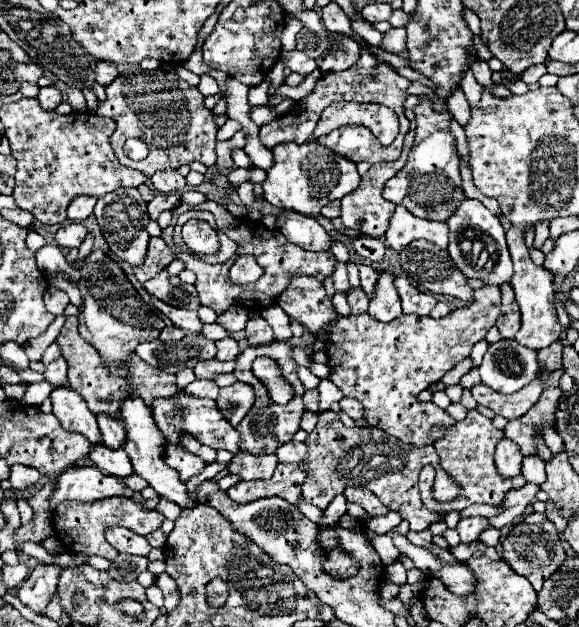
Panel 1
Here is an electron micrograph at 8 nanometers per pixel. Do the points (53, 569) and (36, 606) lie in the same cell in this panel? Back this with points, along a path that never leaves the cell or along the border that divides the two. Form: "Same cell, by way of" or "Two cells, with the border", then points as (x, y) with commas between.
Same cell, by way of (50, 588)

